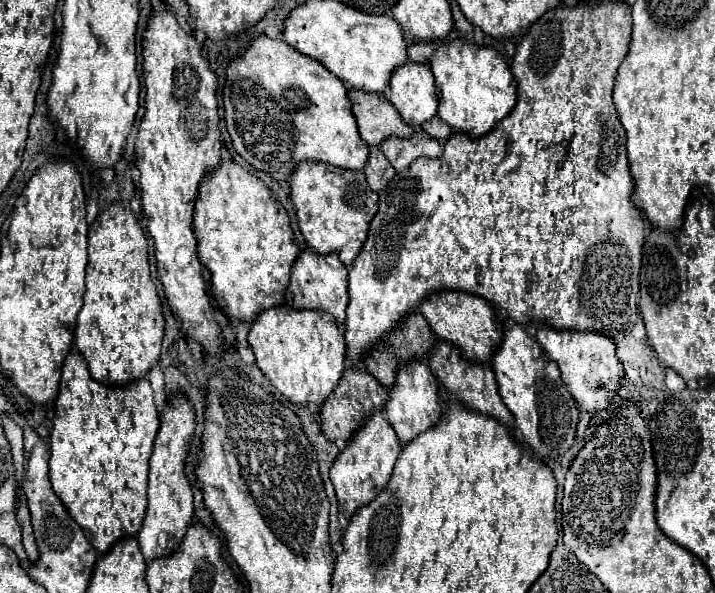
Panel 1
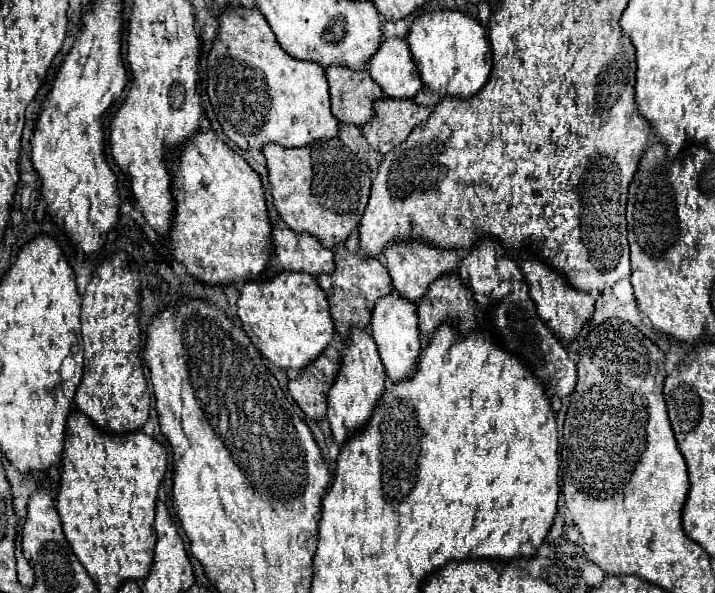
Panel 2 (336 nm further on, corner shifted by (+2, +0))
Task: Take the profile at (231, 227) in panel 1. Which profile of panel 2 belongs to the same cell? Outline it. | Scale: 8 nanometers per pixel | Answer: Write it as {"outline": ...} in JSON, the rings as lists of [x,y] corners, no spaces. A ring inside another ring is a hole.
{"outline":[[[213,130],[199,132],[177,154],[179,164],[175,172],[171,172],[173,184],[171,192],[175,196],[175,218],[169,232],[171,252],[177,262],[181,262],[191,276],[201,280],[207,286],[215,284],[235,284],[241,286],[243,282],[255,280],[263,274],[269,264],[273,252],[273,226],[267,214],[265,204],[265,188],[259,174],[237,154],[233,152],[223,140],[215,136]]]}

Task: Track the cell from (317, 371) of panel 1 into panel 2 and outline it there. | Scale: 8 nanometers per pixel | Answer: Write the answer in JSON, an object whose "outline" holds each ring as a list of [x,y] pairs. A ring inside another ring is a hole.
{"outline":[[[283,272],[273,280],[253,280],[241,288],[239,318],[255,348],[285,372],[297,374],[329,346],[333,320],[317,280],[303,272]]]}

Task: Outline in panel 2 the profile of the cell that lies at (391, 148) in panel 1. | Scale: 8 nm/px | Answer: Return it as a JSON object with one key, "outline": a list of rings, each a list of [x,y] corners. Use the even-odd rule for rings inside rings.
{"outline":[[[383,98],[375,102],[375,116],[361,126],[361,132],[375,150],[387,154],[399,146],[417,124],[425,122],[429,114],[431,110],[427,106],[417,106],[413,100]]]}

